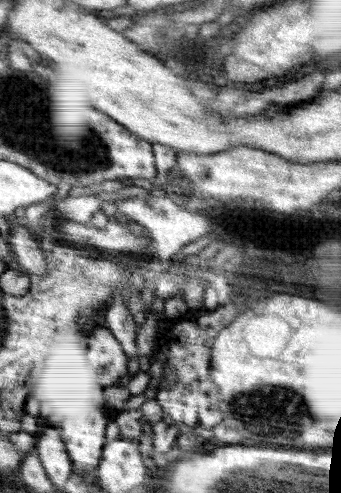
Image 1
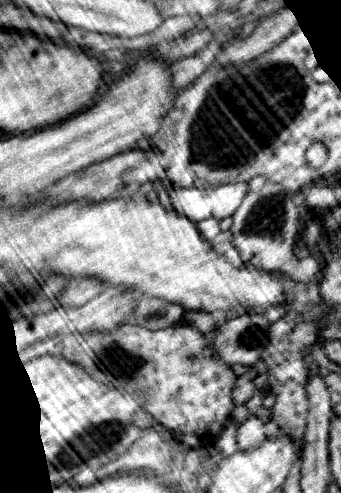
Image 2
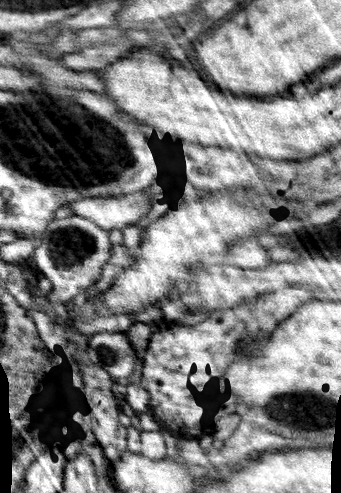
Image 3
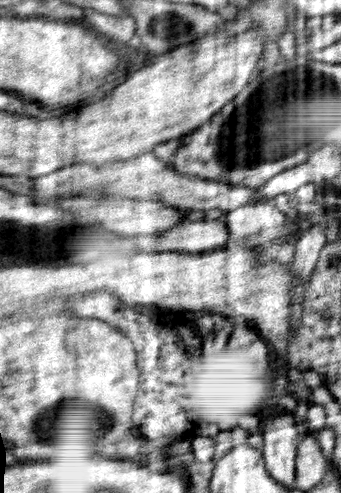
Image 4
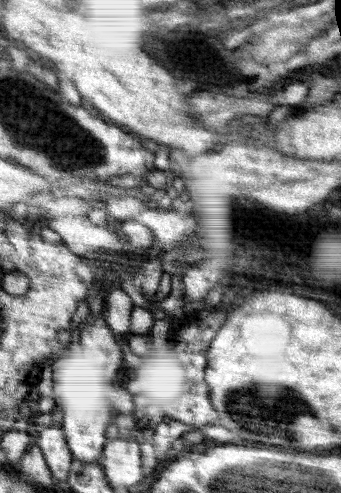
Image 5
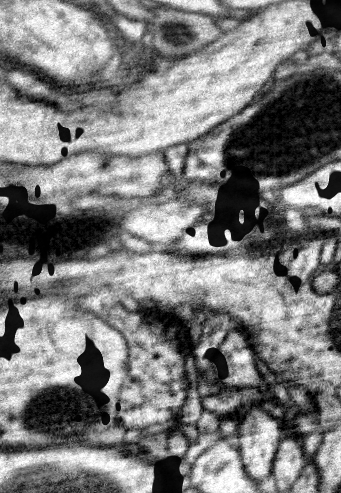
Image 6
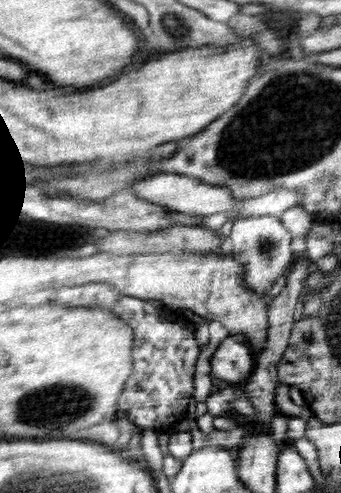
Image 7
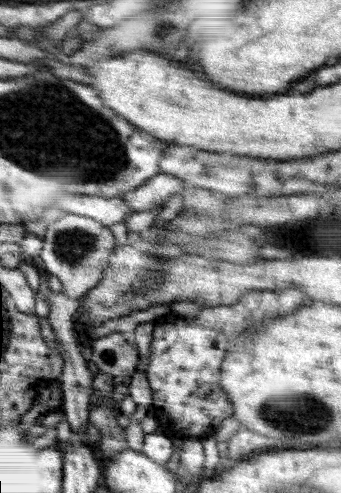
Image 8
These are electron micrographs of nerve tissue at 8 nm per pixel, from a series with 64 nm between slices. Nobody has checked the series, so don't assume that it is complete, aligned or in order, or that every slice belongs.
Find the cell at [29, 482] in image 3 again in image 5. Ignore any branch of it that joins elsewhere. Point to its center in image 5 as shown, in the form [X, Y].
[58, 456]

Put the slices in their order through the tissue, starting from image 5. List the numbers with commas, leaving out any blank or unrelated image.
5, 1, 6, 4, 7, 8, 3, 2

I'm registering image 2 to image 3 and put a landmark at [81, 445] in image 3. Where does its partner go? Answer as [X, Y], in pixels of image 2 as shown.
[327, 404]

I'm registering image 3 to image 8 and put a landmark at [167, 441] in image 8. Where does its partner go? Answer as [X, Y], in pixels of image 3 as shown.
[163, 439]

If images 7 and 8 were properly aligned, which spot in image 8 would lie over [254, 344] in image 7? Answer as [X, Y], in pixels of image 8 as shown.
[86, 338]

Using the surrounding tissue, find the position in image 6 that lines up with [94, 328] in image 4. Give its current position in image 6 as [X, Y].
[87, 322]

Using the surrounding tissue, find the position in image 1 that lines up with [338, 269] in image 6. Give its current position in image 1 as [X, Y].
[2, 269]

